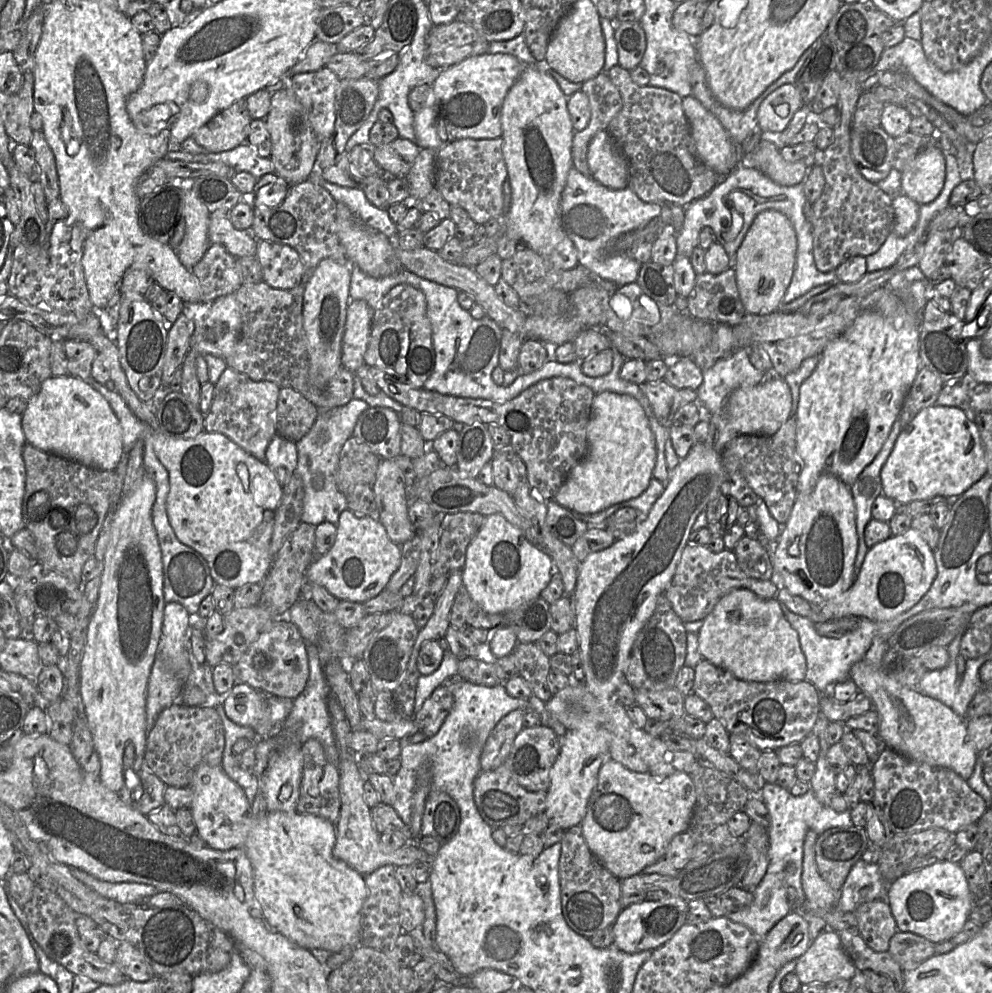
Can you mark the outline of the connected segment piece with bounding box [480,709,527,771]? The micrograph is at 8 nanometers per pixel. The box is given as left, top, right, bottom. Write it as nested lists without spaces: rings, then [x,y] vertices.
[[[517,709],[504,716],[491,731],[483,748],[481,770],[495,770],[506,762],[516,736],[524,728],[526,710]]]

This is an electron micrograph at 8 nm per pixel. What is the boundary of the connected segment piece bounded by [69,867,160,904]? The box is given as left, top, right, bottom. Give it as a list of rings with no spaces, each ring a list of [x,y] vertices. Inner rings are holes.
[[[69,867],[69,869],[78,880],[97,893],[119,903],[140,904],[150,896],[160,892],[152,885],[138,882],[112,883],[97,879],[76,867]]]

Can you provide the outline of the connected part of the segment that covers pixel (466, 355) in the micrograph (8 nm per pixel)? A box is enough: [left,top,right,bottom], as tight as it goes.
[350,261,669,484]

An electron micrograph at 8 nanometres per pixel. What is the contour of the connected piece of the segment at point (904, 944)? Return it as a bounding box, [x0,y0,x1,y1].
[888,931,937,971]

